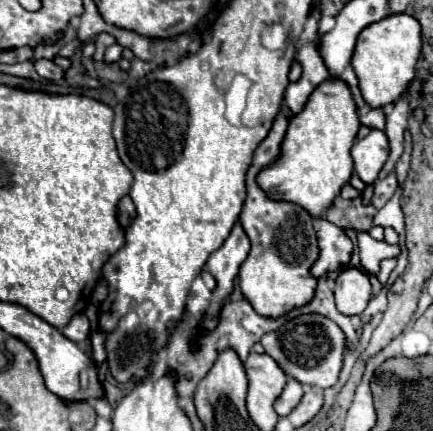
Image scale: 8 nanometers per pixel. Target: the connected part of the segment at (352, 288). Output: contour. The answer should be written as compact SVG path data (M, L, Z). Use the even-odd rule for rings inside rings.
M346 267L340 271L334 287L336 307L344 315L358 315L370 301L370 279L360 267Z

